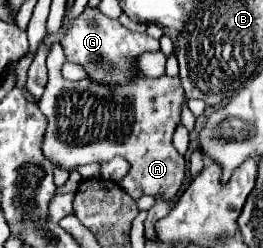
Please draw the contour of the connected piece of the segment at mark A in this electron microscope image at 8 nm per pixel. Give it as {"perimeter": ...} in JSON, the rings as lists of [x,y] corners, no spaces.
{"perimeter":[[[54,44],[52,52],[48,54],[48,84],[46,90],[38,102],[42,114],[48,120],[44,142],[42,142],[42,152],[50,162],[56,166],[72,172],[82,164],[92,164],[92,162],[104,162],[114,156],[124,156],[132,164],[130,172],[126,178],[120,180],[122,190],[130,194],[134,200],[142,196],[164,196],[172,200],[184,180],[186,174],[186,162],[184,156],[172,146],[172,134],[180,122],[180,108],[184,102],[184,90],[180,84],[180,78],[138,78],[136,84],[124,84],[124,86],[106,86],[106,84],[96,84],[94,88],[80,88],[78,82],[64,80],[60,74],[62,68],[62,48],[60,44]]]}

